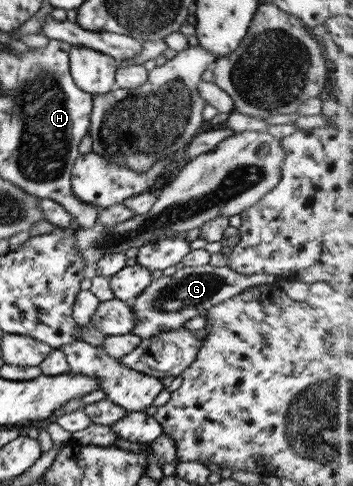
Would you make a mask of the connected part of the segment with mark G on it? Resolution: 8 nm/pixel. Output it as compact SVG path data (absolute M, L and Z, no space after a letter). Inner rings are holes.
M208 263L199 267L183 267L177 269L173 275L163 275L159 279L152 279L139 296L129 302L137 323L130 334L143 340L162 332L176 331L184 323L205 313L217 303L259 285L269 285L276 282L276 277L267 274L242 275L227 267L211 267Z

